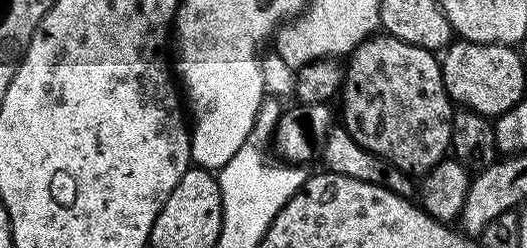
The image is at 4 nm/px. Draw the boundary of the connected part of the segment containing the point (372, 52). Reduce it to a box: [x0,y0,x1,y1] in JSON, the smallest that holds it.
[340,35,455,175]

